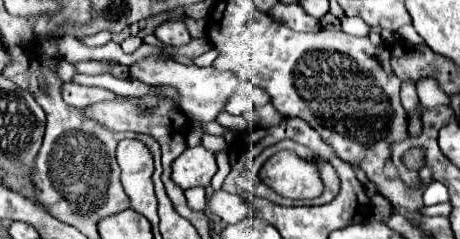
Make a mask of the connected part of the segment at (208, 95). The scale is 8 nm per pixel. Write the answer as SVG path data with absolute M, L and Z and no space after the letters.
M161 54L143 58L131 66L131 78L141 80L145 84L169 84L175 86L181 94L181 110L187 118L199 120L199 122L211 122L217 118L217 114L223 110L227 100L235 94L239 78L233 72L219 72L213 66L201 68L195 64L179 64L171 58L163 58Z

